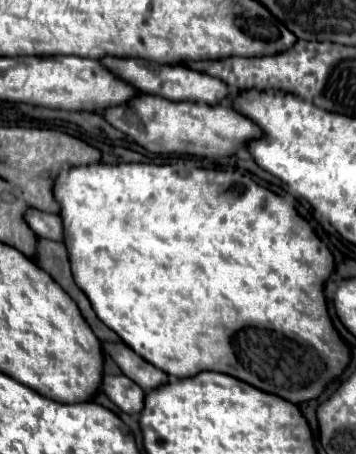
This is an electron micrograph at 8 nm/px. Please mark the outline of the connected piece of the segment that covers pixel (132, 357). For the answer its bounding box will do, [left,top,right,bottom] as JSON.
[102,341,168,389]

